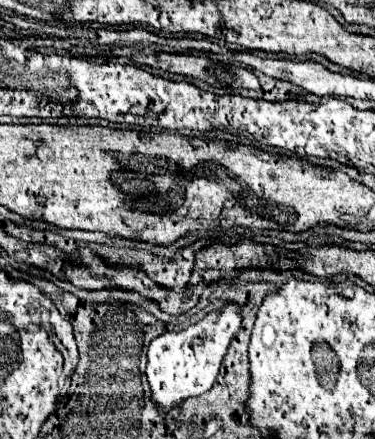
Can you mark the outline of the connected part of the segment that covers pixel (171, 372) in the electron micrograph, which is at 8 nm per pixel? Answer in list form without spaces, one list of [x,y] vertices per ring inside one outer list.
[[[225,301],[219,311],[207,313],[199,323],[189,325],[181,331],[167,331],[155,337],[147,349],[147,381],[151,385],[153,401],[159,405],[161,413],[167,413],[173,405],[181,403],[191,395],[201,395],[209,391],[217,379],[223,357],[227,355],[229,343],[241,329],[241,309],[239,303]]]

